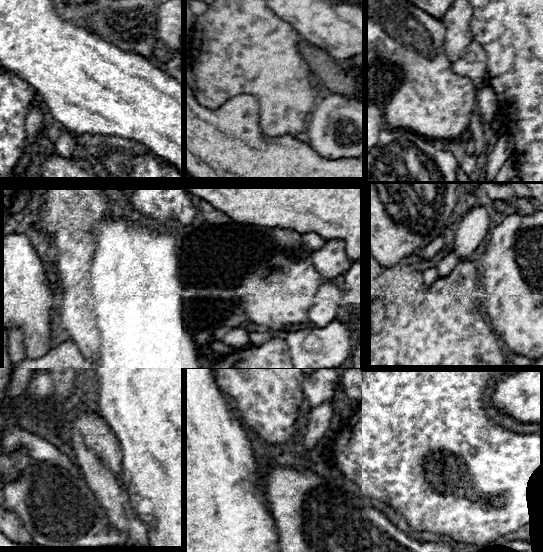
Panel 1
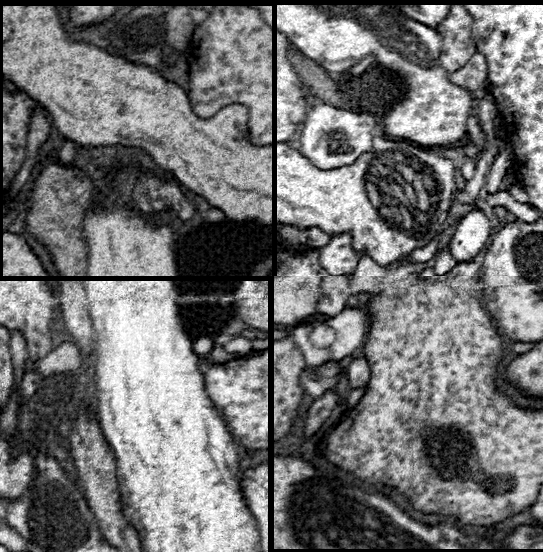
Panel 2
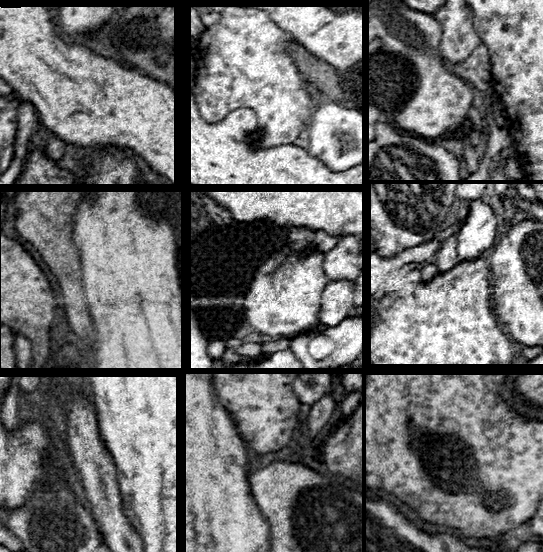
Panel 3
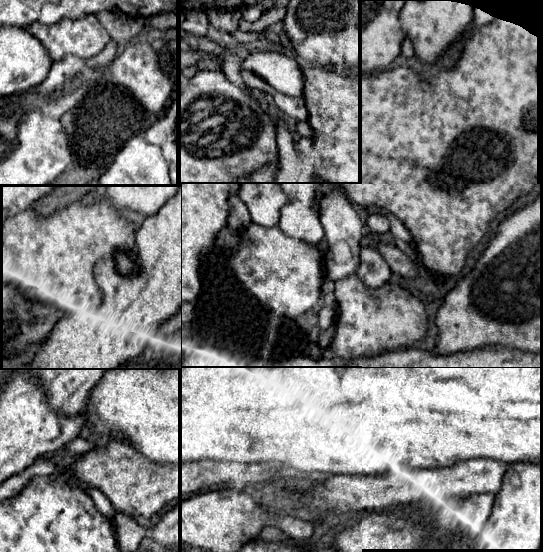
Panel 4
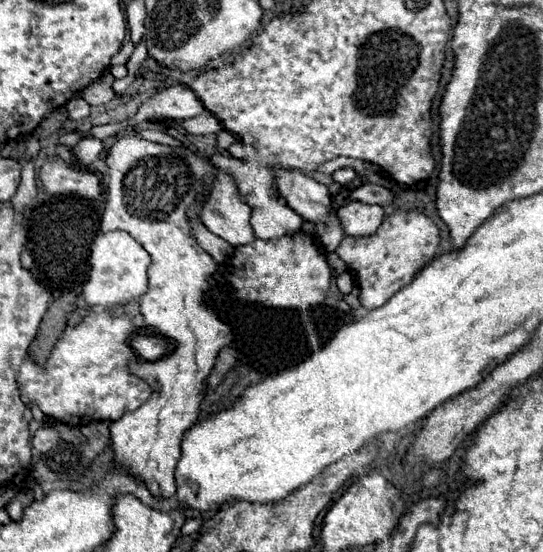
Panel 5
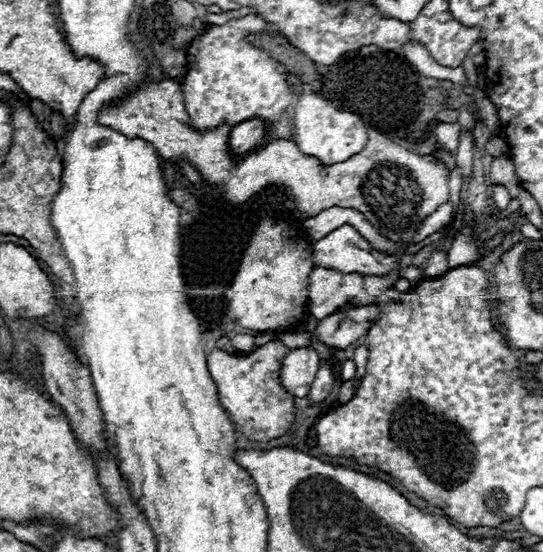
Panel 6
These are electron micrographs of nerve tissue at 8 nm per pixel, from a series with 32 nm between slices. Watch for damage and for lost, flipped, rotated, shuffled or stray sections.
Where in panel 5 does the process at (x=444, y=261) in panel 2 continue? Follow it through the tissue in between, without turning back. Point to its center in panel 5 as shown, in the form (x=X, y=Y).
(x=206, y=122)

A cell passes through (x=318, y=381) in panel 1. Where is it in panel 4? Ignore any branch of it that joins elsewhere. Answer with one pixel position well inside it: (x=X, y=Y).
(x=371, y=269)

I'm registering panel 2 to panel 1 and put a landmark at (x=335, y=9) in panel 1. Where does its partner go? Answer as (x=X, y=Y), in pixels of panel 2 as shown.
(x=329, y=23)

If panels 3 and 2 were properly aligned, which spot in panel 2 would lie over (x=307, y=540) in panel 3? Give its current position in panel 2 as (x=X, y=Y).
(x=302, y=530)

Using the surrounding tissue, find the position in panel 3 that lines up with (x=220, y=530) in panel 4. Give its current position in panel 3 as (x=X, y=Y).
(x=14, y=298)

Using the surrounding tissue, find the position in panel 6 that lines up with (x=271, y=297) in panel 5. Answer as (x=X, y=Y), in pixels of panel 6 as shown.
(x=253, y=261)

